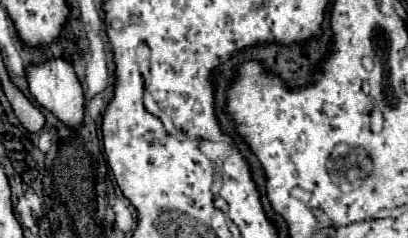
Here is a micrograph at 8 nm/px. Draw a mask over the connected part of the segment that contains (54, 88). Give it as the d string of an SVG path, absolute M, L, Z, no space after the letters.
M54 58L54 60L44 60L40 64L32 64L26 72L26 80L28 80L28 88L30 94L36 98L38 104L42 104L46 110L50 110L58 120L62 120L66 126L80 126L82 118L84 118L84 94L82 94L82 86L74 74L74 68L62 60L62 58Z

